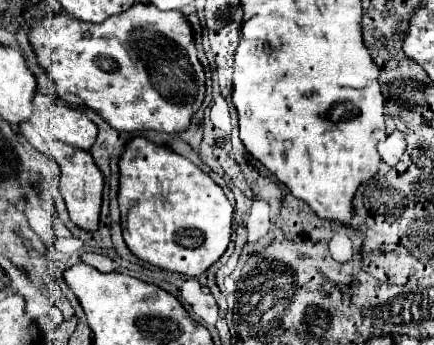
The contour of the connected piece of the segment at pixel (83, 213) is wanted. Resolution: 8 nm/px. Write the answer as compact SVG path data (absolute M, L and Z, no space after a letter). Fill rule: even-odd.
M23 122L19 124L19 132L27 138L27 142L37 148L39 152L51 156L59 168L61 168L61 182L59 182L59 192L67 204L67 210L69 210L69 216L73 220L75 226L87 230L87 232L93 232L99 228L99 210L101 210L101 194L103 194L103 174L99 172L99 168L95 166L93 158L89 152L83 152L83 150L75 150L73 146L67 146L59 140L53 140L51 144L47 144L35 130L29 122Z

